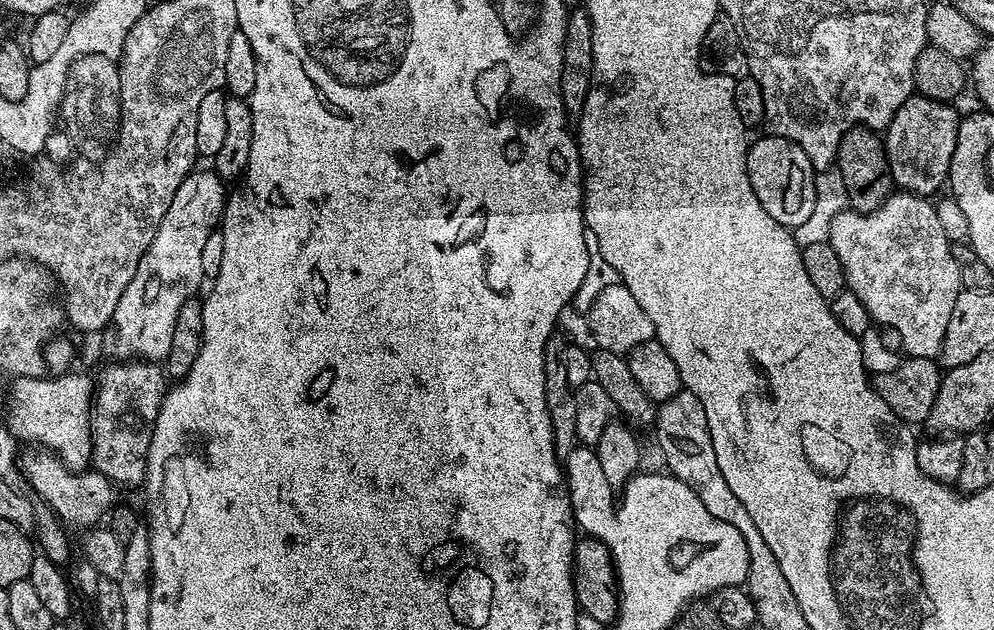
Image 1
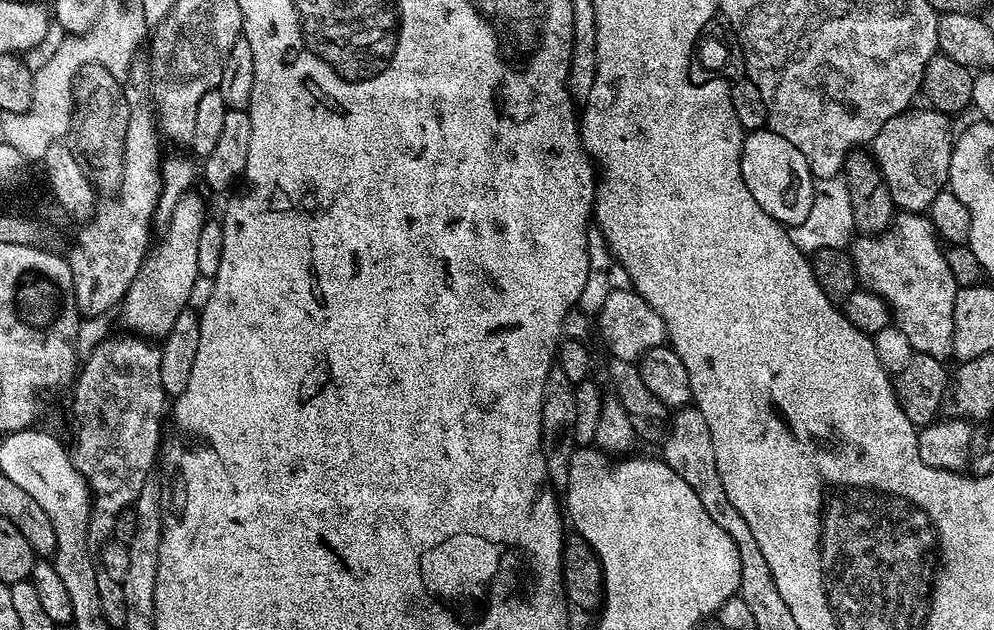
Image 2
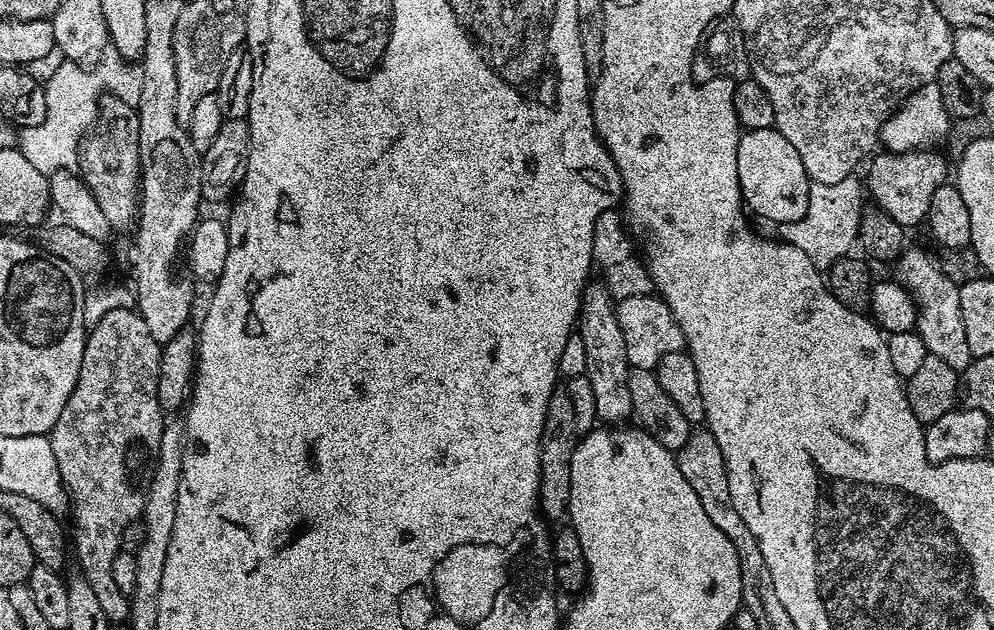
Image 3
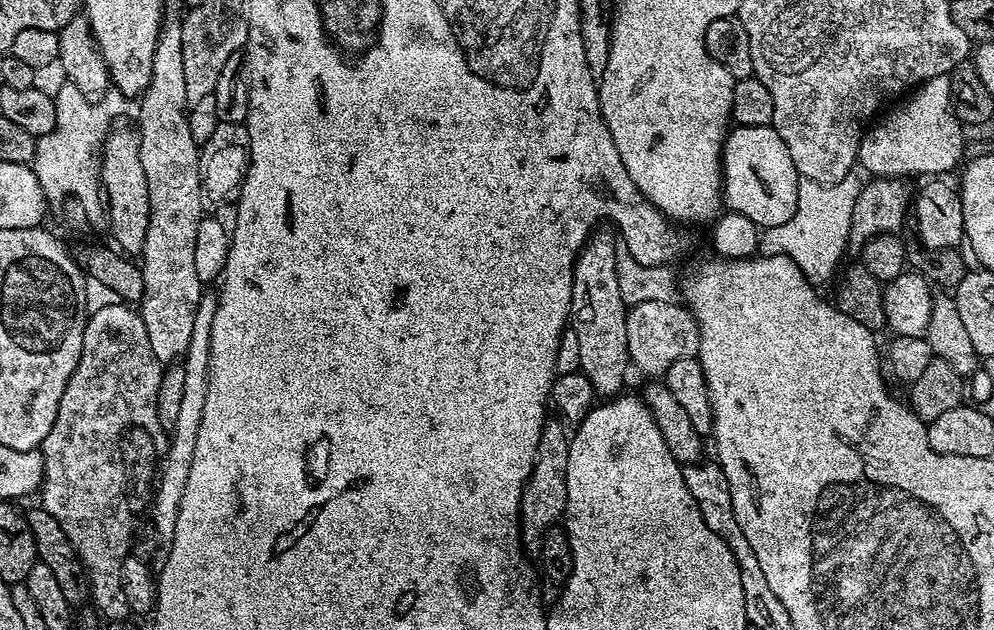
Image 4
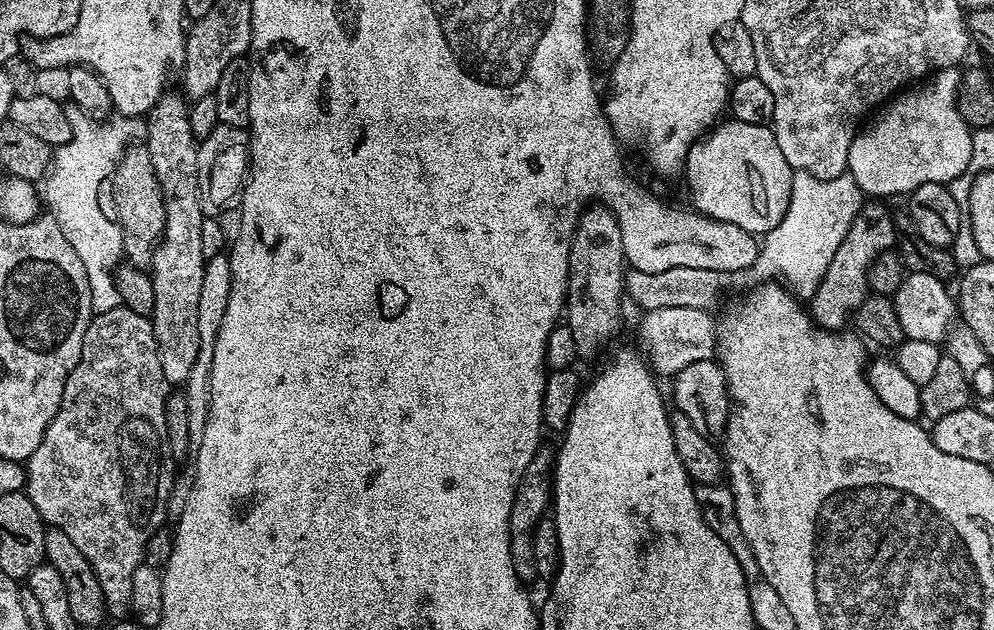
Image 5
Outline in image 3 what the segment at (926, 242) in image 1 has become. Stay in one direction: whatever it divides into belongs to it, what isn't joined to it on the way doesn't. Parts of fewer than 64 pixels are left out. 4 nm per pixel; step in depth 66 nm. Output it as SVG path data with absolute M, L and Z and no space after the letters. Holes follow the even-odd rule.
M905 247L895 261L895 279L916 301L916 326L928 355L942 358L957 374L963 373L974 357L966 343L966 328L962 326L962 306L960 305L960 285L950 282L942 274L939 263L932 260L920 248Z

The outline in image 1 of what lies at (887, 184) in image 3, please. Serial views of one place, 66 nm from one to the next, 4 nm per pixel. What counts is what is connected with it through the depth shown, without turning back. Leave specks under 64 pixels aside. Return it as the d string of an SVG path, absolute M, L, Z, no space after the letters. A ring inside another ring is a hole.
M913 94L892 115L882 141L888 173L897 189L932 198L940 187L945 187L954 146L957 145L957 128L962 119L952 107L945 101Z

